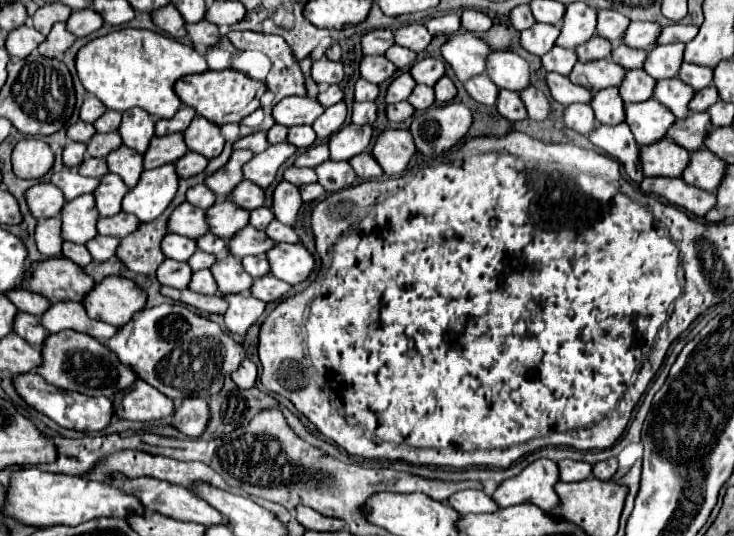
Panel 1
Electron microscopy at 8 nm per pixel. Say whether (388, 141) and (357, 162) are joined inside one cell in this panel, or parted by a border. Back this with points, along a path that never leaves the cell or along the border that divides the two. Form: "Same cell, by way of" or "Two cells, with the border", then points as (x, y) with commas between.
Two cells, with the border (371, 153), (375, 157), (375, 160), (380, 164), (380, 167), (382, 167), (382, 169), (384, 170), (386, 178)

